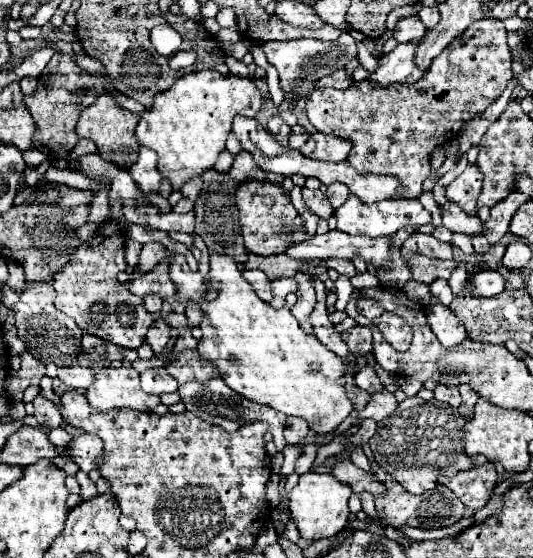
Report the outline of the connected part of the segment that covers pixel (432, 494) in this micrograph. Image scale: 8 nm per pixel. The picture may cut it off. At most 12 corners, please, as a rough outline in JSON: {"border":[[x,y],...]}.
{"border":[[375,472],[387,498],[377,514],[391,526],[445,528],[465,516],[465,506],[437,486],[409,494],[391,476]]}

